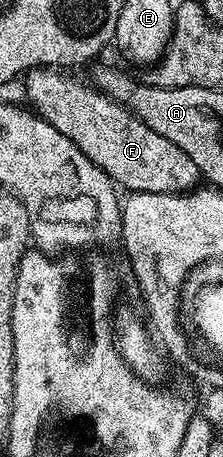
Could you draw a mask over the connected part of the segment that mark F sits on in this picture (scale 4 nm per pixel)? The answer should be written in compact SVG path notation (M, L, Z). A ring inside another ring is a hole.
M42 66L29 69L25 80L25 92L29 95L28 103L32 105L38 116L51 122L59 134L71 138L83 154L95 166L99 166L106 174L113 179L113 183L122 189L130 188L128 191L133 194L148 194L151 196L164 196L168 192L188 192L198 187L202 179L201 171L191 162L191 158L175 145L168 141L162 134L157 134L144 121L140 120L136 112L130 111L124 104L113 100L107 93L101 91L88 80L80 80L77 76L68 76L68 71L58 70L53 66Z

